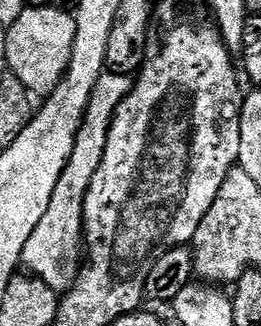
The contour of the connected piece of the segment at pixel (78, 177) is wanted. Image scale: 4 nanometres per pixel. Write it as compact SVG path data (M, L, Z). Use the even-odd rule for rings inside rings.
M105 71L101 73L98 83L94 83L82 127L74 139L74 151L70 151L70 159L58 179L58 187L54 187L54 195L50 195L50 207L46 207L46 215L42 215L38 227L34 227L30 239L26 239L26 247L20 256L23 268L31 276L46 283L46 287L50 287L57 295L67 293L80 275L86 257L84 196L90 187L90 179L94 179L94 171L98 171L98 163L102 163L112 120L122 99L126 99L132 90L132 82L131 76Z

